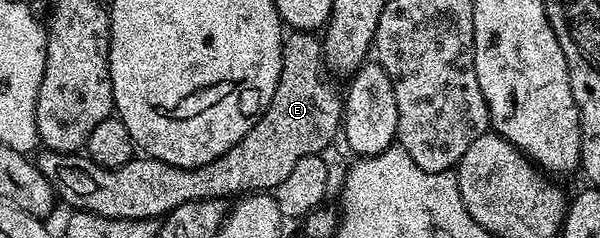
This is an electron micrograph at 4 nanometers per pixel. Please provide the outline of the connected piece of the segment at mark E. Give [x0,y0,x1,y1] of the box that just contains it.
[37,31,344,221]

